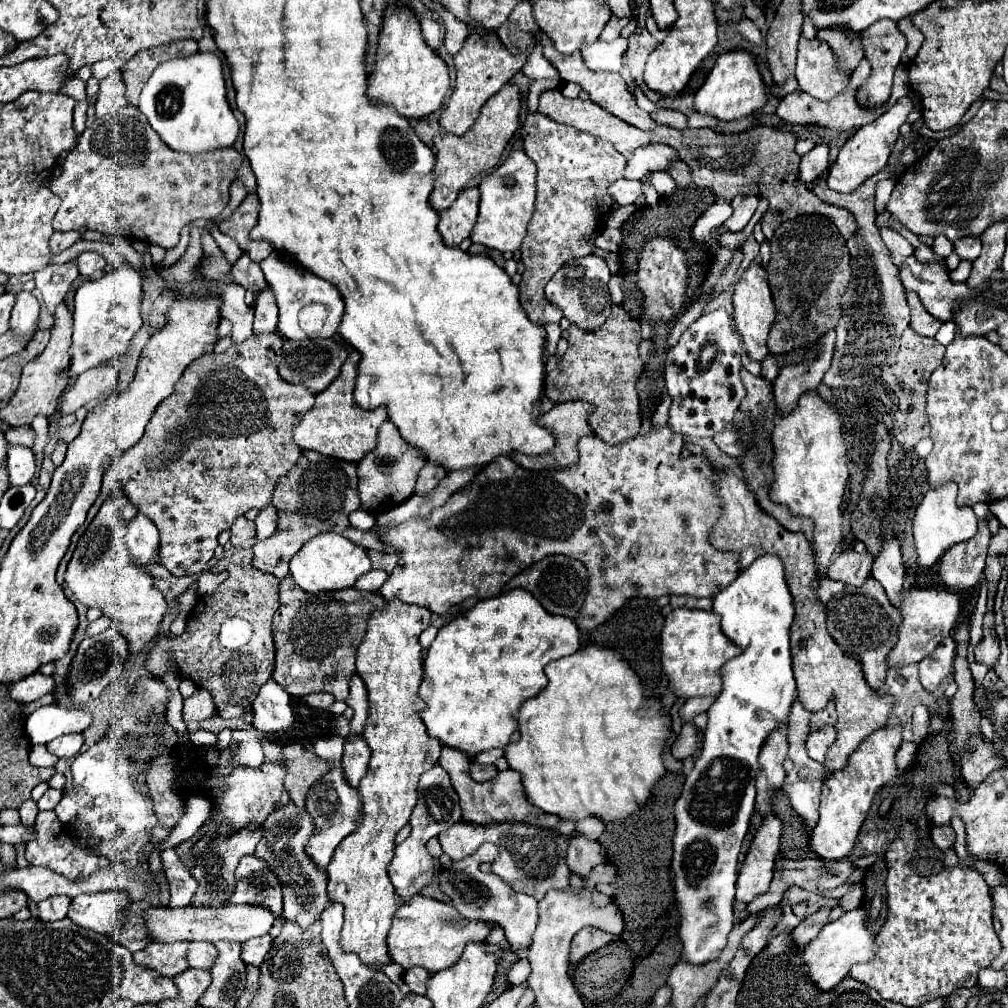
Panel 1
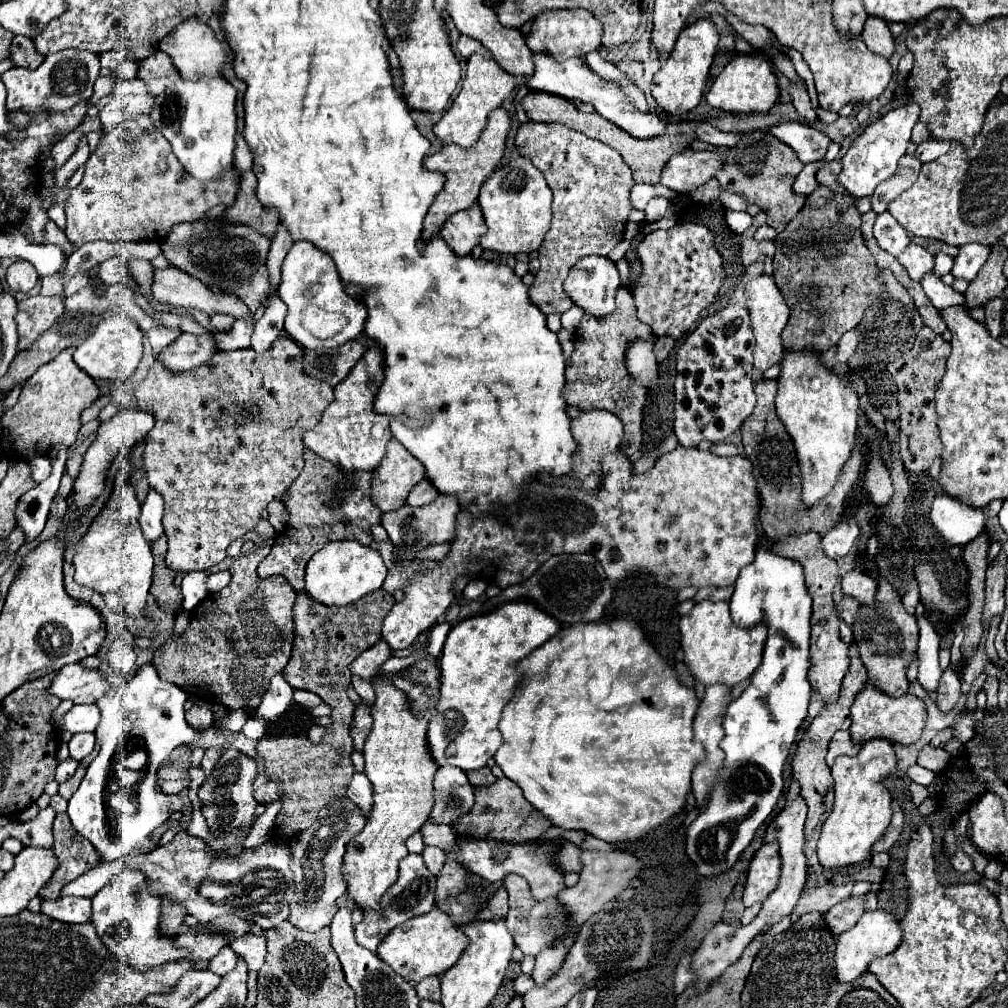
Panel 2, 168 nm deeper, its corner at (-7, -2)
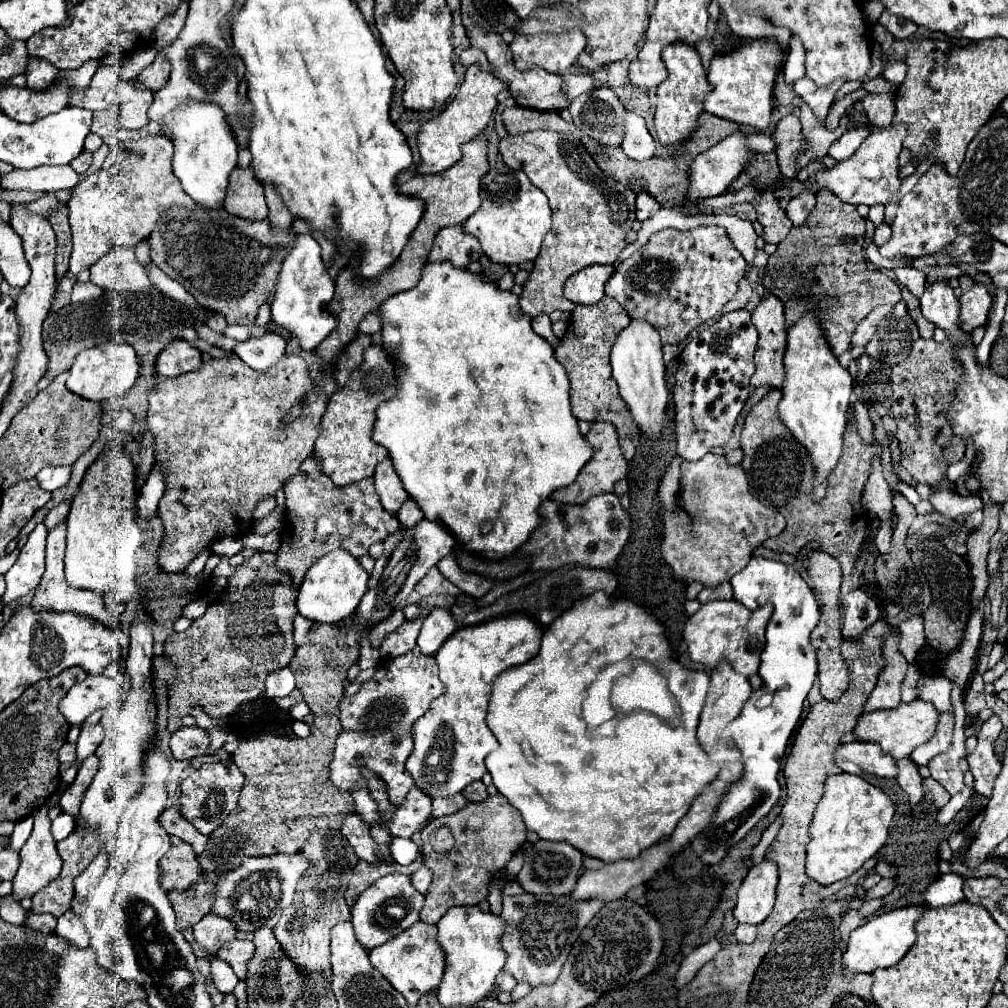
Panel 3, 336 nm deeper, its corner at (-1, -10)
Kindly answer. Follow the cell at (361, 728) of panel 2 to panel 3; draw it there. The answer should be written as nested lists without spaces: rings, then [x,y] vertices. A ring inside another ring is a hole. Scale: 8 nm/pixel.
[[[418,647],[408,651],[408,655],[380,663],[374,677],[366,681],[356,695],[344,697],[340,703],[342,733],[338,735],[334,747],[330,781],[344,791],[366,787],[362,769],[370,769],[386,783],[392,805],[402,807],[410,787],[414,785],[404,767],[408,755],[412,753],[412,725],[442,693],[444,683],[438,679],[436,659],[432,655],[422,655]]]

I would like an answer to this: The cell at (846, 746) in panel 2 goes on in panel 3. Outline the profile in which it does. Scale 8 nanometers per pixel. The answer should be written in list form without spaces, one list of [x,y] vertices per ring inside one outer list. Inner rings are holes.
[[[844,743],[834,753],[836,765],[852,775],[878,775],[878,777],[896,777],[896,759],[886,755],[878,743]]]

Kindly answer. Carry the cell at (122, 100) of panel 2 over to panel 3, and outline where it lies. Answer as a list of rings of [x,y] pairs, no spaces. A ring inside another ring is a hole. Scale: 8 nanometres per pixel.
[[[118,81],[120,95],[120,127],[142,129],[148,123],[148,107],[152,105],[152,91],[136,87],[132,81]]]

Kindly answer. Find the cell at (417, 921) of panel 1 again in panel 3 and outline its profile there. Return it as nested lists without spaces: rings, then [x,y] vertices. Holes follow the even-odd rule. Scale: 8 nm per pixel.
[[[424,921],[414,923],[404,933],[372,949],[370,961],[372,961],[372,967],[380,971],[390,981],[390,985],[410,1003],[410,1007],[414,1007],[424,993],[438,989],[442,971],[444,971],[444,953],[436,943],[436,927]]]

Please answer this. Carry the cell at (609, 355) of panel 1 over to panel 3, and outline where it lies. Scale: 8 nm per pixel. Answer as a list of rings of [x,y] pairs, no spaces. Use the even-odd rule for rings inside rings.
[[[604,297],[600,303],[592,307],[576,307],[572,311],[568,331],[566,335],[554,345],[554,355],[556,359],[564,365],[568,379],[570,379],[570,403],[572,411],[580,421],[608,421],[618,429],[620,437],[620,447],[624,451],[626,461],[630,461],[636,453],[638,441],[640,441],[640,431],[632,421],[632,415],[622,403],[622,397],[618,395],[618,385],[612,379],[610,371],[610,347],[616,341],[616,335],[630,323],[630,317],[626,309],[616,303],[612,297]]]

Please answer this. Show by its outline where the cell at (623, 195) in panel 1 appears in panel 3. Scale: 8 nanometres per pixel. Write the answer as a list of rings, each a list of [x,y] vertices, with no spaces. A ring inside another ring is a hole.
[[[648,193],[638,195],[638,199],[636,199],[636,219],[638,221],[650,219],[658,209],[660,209],[660,203],[654,197],[650,197]]]

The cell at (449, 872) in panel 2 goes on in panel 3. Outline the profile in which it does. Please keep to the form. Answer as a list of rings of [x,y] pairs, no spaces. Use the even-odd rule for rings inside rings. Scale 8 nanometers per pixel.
[[[502,795],[488,797],[482,803],[468,803],[454,815],[436,817],[422,831],[422,863],[432,869],[432,883],[426,893],[424,907],[420,911],[420,921],[436,923],[446,909],[454,905],[478,905],[488,897],[488,883],[502,869],[510,857],[526,841],[526,825],[520,813]],[[440,827],[448,827],[454,835],[454,849],[448,853],[436,853],[430,847],[430,835]]]

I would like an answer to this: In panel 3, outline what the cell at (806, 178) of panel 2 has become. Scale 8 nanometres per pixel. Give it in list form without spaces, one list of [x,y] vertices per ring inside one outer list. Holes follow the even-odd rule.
[[[802,191],[800,195],[796,195],[794,199],[788,201],[786,215],[794,223],[794,227],[800,227],[806,221],[806,217],[810,215],[814,203],[816,203],[816,199],[814,199],[814,193],[812,191]]]

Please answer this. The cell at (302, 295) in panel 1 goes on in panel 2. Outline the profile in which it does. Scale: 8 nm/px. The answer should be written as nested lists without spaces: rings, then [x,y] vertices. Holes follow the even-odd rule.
[[[296,241],[288,251],[282,263],[278,295],[288,305],[284,329],[296,343],[306,349],[332,349],[356,339],[362,333],[366,307],[360,301],[354,301],[342,289],[334,261],[320,249],[312,247],[310,241]]]

